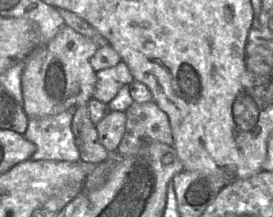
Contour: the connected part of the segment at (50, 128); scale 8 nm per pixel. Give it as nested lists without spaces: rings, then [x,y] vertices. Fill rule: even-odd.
[[[71,108],[54,116],[29,119],[24,136],[37,147],[32,160],[81,160],[72,131],[74,113],[75,108]]]

